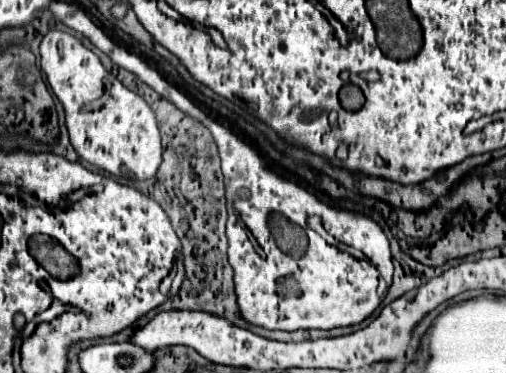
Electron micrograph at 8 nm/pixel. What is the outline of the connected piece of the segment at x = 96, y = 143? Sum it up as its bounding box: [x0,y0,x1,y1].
[40,31,162,179]

